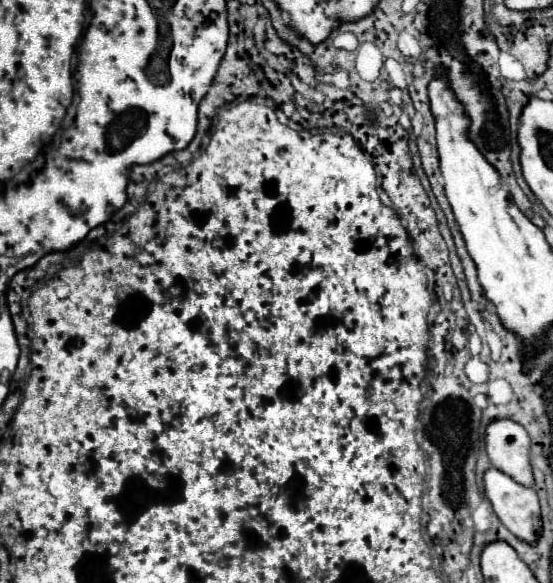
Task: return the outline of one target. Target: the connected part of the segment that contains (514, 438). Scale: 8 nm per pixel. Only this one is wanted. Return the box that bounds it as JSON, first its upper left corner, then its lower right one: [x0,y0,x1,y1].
[487,420,535,488]

